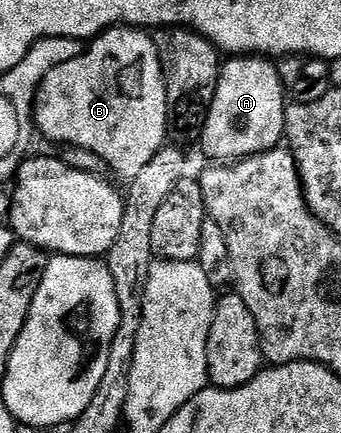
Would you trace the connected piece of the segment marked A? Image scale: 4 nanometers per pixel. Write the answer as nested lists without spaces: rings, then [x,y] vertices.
[[[260,55],[226,59],[221,66],[215,102],[211,102],[199,147],[213,162],[236,162],[260,152],[270,152],[282,143],[286,107],[287,90],[272,59]]]

